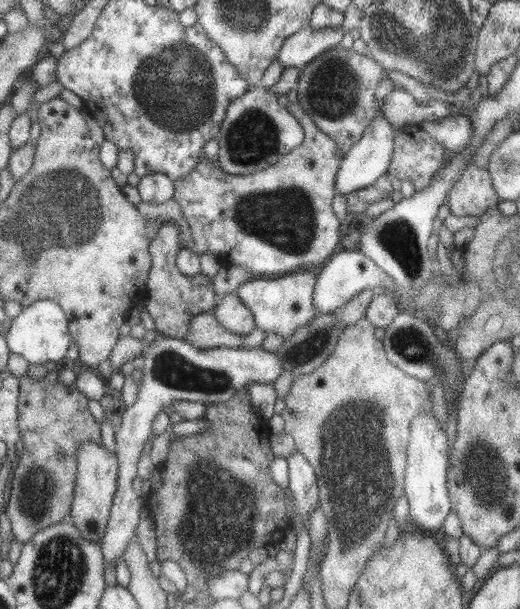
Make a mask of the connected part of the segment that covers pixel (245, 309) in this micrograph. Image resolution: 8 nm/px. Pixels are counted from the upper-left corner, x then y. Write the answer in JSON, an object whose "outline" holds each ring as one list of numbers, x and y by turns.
{"outline":[[232,292,221,298,214,314,227,330,243,337,258,328,255,315,239,293]]}

